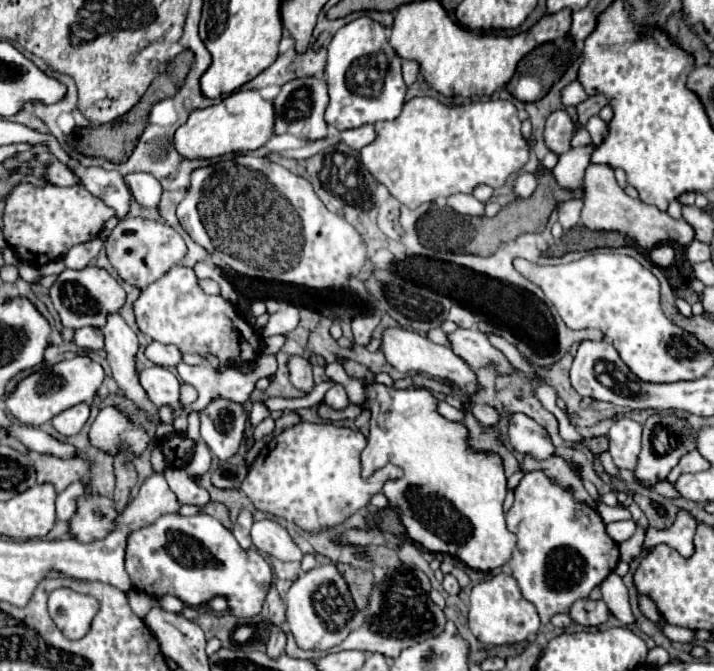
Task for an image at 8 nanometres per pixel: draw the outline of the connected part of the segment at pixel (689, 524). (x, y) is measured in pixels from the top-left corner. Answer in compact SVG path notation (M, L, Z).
M681 510L677 520L673 522L671 528L667 530L657 530L657 528L649 528L647 536L645 536L645 548L653 548L657 544L667 544L671 548L675 548L681 556L693 556L695 546L693 546L693 536L695 536L695 518Z

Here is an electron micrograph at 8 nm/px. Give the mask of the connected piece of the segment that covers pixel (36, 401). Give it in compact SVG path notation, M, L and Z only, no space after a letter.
M75 356L71 360L57 362L55 366L41 368L31 376L27 376L25 380L21 380L15 392L7 398L7 406L19 422L27 426L39 426L71 406L77 406L81 402L91 402L99 386L103 384L103 380L105 380L105 372L101 364L93 362L87 356Z

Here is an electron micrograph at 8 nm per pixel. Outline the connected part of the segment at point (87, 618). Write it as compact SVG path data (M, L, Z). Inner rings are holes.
M57 589L50 594L47 607L50 617L64 636L69 640L79 640L91 628L99 602L70 589Z

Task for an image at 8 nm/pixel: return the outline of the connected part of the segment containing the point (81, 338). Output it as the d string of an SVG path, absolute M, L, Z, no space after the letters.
M79 328L79 330L75 330L73 342L79 348L101 350L103 348L103 332L99 328Z

